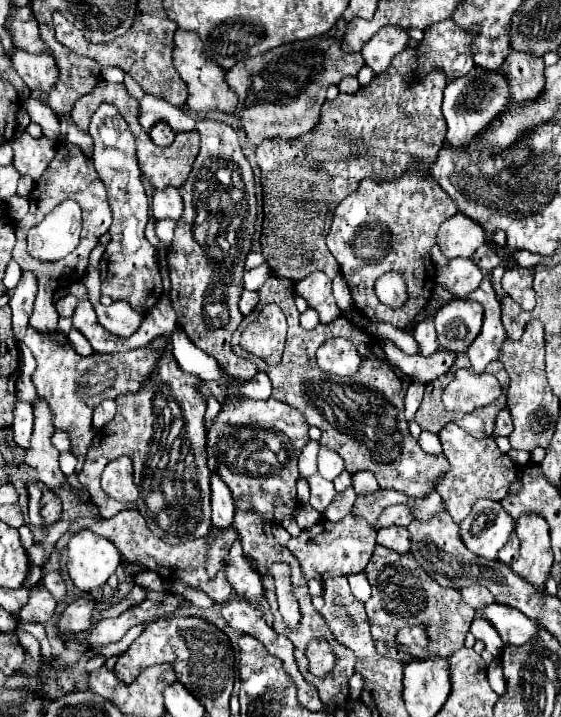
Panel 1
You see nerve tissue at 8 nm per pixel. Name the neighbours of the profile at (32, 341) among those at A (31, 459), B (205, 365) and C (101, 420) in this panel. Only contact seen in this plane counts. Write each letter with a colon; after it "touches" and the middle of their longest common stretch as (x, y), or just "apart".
A: touches (50, 411)
B: touches (170, 342)
C: touches (95, 408)

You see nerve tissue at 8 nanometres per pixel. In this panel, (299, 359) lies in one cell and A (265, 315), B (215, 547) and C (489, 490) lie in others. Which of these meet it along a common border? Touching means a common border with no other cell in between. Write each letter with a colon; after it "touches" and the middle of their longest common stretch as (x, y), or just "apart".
A: touches (260, 356)
B: apart
C: touches (445, 472)

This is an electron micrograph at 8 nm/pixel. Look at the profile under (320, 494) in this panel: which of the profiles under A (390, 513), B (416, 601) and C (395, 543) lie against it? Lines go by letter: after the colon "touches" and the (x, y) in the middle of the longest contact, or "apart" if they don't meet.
A: apart
B: apart
C: apart

